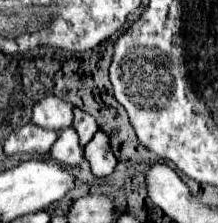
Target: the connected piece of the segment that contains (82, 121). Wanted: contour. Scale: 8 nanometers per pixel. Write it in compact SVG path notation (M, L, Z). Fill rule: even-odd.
M74 108L74 128L80 134L80 142L86 146L88 140L96 134L98 124L96 124L96 118L92 114L88 114L80 108Z

